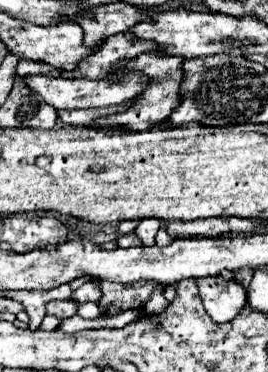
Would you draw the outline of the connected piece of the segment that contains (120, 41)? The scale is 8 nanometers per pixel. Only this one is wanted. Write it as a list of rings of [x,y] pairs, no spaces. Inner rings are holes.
[[[118,33],[106,39],[106,43],[94,55],[82,59],[74,71],[62,71],[60,75],[66,79],[102,79],[110,75],[112,65],[118,61],[130,61],[134,55],[146,51],[150,51],[150,43],[142,43],[130,33]]]

